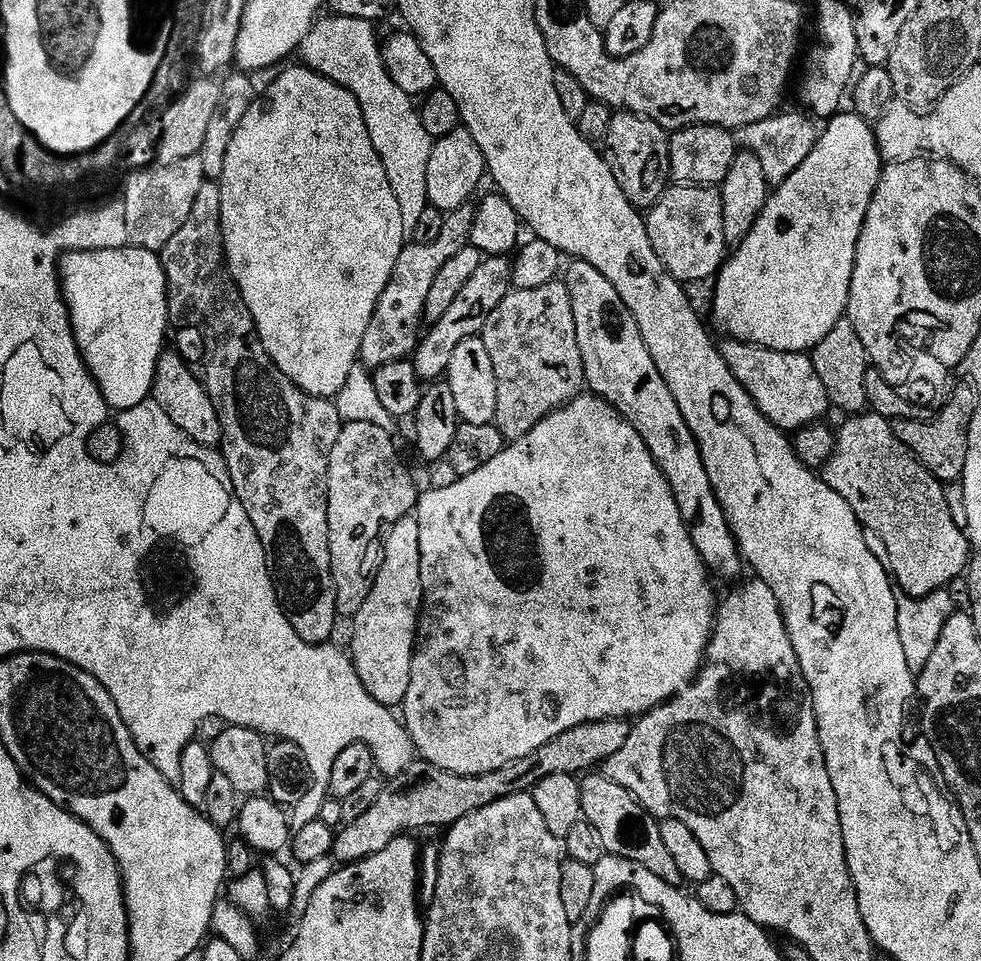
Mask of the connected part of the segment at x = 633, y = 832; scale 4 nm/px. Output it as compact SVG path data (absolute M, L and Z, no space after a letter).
M588 774L583 777L580 793L584 811L583 819L587 820L590 826L594 826L594 830L598 830L607 855L626 858L630 862L650 870L650 874L658 874L658 878L662 878L662 882L670 882L677 886L685 883L685 878L678 870L674 857L666 850L666 845L662 842L660 821L651 816L632 797L630 790L618 786L618 782L614 782L609 776Z

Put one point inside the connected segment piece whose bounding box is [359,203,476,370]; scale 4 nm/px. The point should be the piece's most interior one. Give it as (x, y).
(394, 332)

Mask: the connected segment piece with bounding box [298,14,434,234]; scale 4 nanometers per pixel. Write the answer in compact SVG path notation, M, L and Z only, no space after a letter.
M335 14L329 17L329 20L317 19L310 34L306 34L301 42L298 56L319 76L325 76L327 80L350 90L350 94L354 94L362 106L366 130L370 130L374 150L378 150L378 158L382 158L382 166L386 170L386 178L390 178L394 198L398 198L402 226L405 233L412 234L429 206L426 166L430 166L434 138L426 126L422 126L417 101L406 95L394 82L394 78L390 78L388 68L384 65L382 40L376 37L372 29L373 21Z

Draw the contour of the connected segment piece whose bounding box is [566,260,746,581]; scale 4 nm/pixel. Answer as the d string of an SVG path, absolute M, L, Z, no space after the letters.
M572 260L569 265L569 268L568 265L566 268L566 283L570 302L574 306L574 322L578 334L578 350L582 350L584 379L591 395L600 396L613 404L631 422L634 430L642 434L646 446L650 446L654 460L658 462L670 482L670 488L674 490L678 510L682 510L686 528L690 530L694 546L698 546L698 552L707 564L709 573L713 577L721 576L724 580L739 581L745 575L743 572L744 568L746 572L746 561L740 554L736 536L732 533L732 527L729 526L726 514L718 502L718 494L714 494L714 486L710 486L710 474L706 474L706 462L702 462L698 442L690 426L686 426L686 418L682 418L682 410L678 410L678 402L674 402L674 394L670 394L666 378L658 374L658 366L654 366L654 358L650 358L650 350L646 350L646 342L642 338L642 330L638 330L638 322L634 322L634 314L630 314L626 302L618 298L618 290L614 290L614 286L610 286L610 282L602 278L598 270L594 270L594 266L581 260Z

